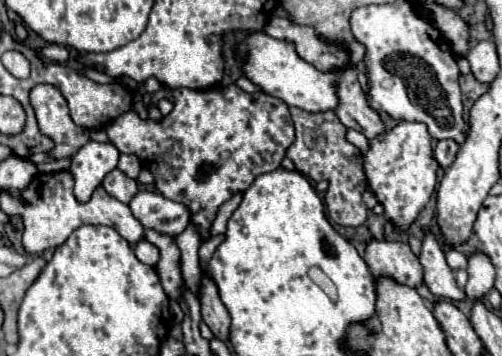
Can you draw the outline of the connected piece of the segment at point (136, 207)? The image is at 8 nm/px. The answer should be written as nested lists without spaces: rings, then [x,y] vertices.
[[[138,192],[128,206],[146,230],[152,228],[170,238],[176,238],[188,226],[188,208],[160,196],[158,192]]]

